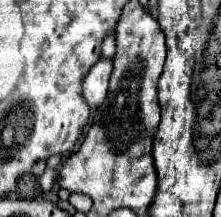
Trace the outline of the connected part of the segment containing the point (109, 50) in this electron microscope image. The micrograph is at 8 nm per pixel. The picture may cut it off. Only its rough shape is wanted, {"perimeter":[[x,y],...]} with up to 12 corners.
{"perimeter":[[114,31],[102,41],[102,57],[112,59],[116,51]]}

